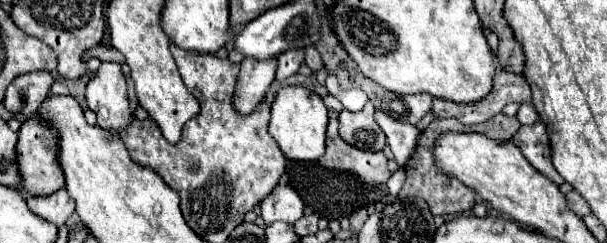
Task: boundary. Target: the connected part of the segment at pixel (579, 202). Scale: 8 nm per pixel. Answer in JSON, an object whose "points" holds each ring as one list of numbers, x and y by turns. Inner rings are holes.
{"points":[[572,190,568,196,568,204,570,204,570,210,574,212,574,214,578,214,580,218,582,216,588,216,590,214,590,206,588,206,588,202,576,192,576,190]]}

